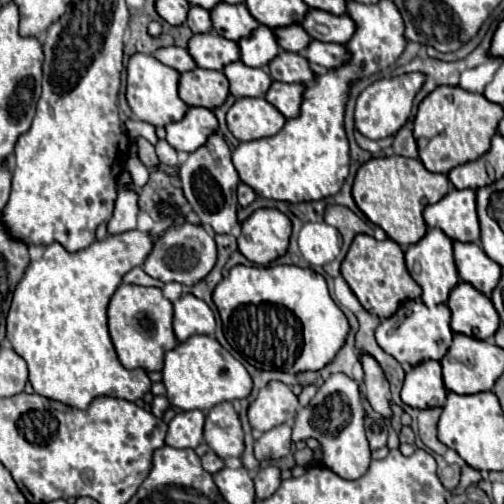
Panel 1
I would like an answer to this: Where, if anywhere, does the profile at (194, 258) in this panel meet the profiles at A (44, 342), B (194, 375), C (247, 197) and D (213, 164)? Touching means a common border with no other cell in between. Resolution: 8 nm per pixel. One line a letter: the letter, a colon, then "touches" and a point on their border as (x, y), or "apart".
A: touches (150, 252)
B: apart
C: apart
D: touches (208, 229)

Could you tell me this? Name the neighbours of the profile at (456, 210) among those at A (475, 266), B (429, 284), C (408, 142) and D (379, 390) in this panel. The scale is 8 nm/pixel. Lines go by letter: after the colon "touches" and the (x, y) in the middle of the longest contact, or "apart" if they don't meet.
A: touches (465, 243)
B: touches (442, 231)
C: apart
D: apart

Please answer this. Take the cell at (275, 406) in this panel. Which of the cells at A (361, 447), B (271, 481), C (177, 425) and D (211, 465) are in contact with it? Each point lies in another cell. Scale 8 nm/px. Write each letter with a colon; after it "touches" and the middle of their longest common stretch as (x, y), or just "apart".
A: touches (295, 415)
B: apart
C: apart
D: apart

